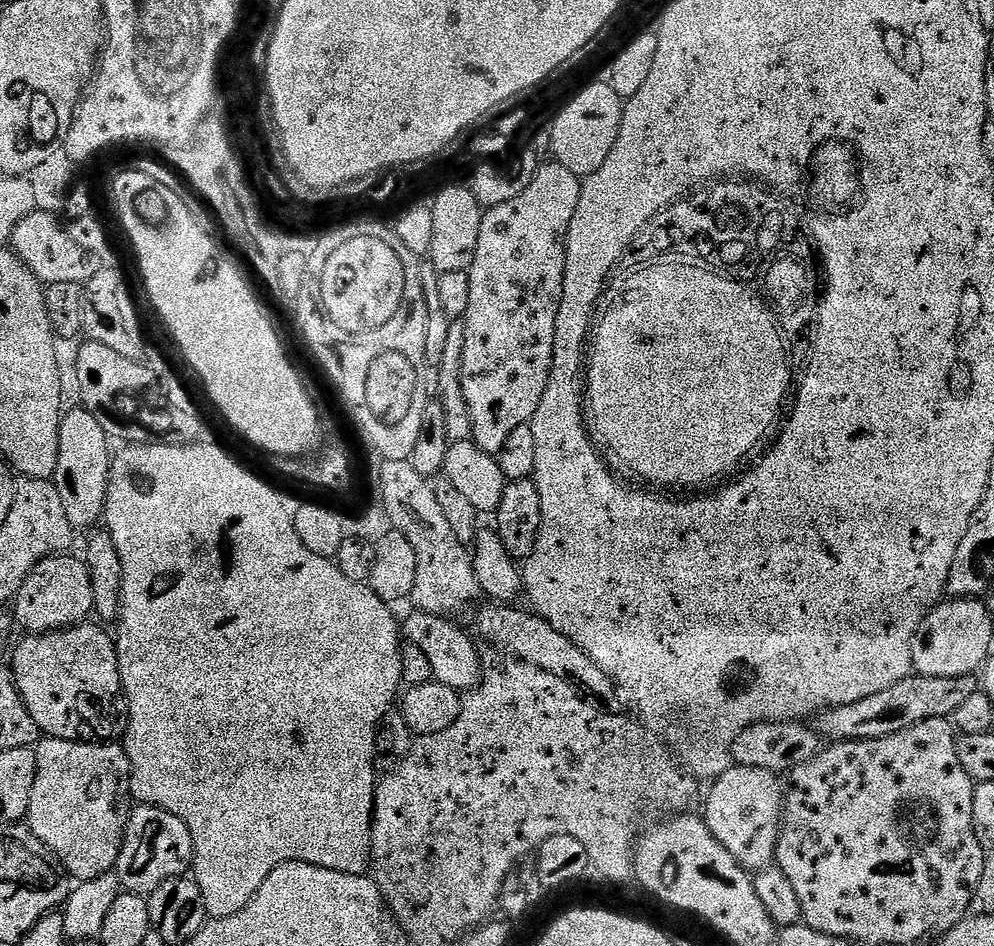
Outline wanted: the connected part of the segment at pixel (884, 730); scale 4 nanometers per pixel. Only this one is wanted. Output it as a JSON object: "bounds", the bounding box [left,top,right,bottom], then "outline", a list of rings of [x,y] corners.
{"bounds":[816,674,978,742],"outline":[[[919,674],[907,676],[902,678],[902,682],[894,682],[894,686],[886,686],[886,690],[878,690],[878,694],[870,694],[870,698],[816,713],[816,735],[828,742],[877,740],[910,730],[910,726],[918,726],[927,720],[951,718],[954,710],[960,709],[970,699],[970,694],[978,690],[976,679],[975,675],[958,678],[930,678]]]}

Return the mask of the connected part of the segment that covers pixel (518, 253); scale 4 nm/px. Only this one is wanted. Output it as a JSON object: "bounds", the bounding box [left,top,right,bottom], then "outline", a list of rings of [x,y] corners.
{"bounds":[458,162,581,452],"outline":[[[548,162],[518,198],[484,212],[478,250],[474,250],[474,262],[467,271],[470,304],[462,321],[464,345],[458,358],[462,394],[470,410],[471,441],[484,452],[500,452],[512,431],[534,418],[542,394],[546,394],[554,358],[554,330],[564,289],[564,243],[568,240],[570,222],[580,211],[581,183],[581,177],[570,174],[561,164]]]}

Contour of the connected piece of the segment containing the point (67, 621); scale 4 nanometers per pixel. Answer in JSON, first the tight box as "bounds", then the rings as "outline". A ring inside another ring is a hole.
{"bounds":[14,554,93,634],"outline":[[[72,554],[47,556],[32,567],[31,574],[16,591],[14,620],[28,634],[62,632],[65,628],[74,628],[77,624],[85,623],[93,615],[93,600],[88,567],[84,565],[83,559],[76,557],[75,560]]]}

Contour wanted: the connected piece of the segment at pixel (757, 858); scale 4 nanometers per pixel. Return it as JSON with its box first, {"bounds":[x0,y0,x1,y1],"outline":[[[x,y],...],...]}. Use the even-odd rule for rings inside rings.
{"bounds":[702,766,786,870],"outline":[[[733,766],[727,768],[717,780],[711,781],[708,801],[704,804],[702,817],[708,824],[711,834],[733,855],[733,858],[747,870],[767,868],[776,859],[776,843],[780,837],[780,821],[786,799],[785,789],[780,789],[781,777],[770,770],[757,768],[742,768]]]}

